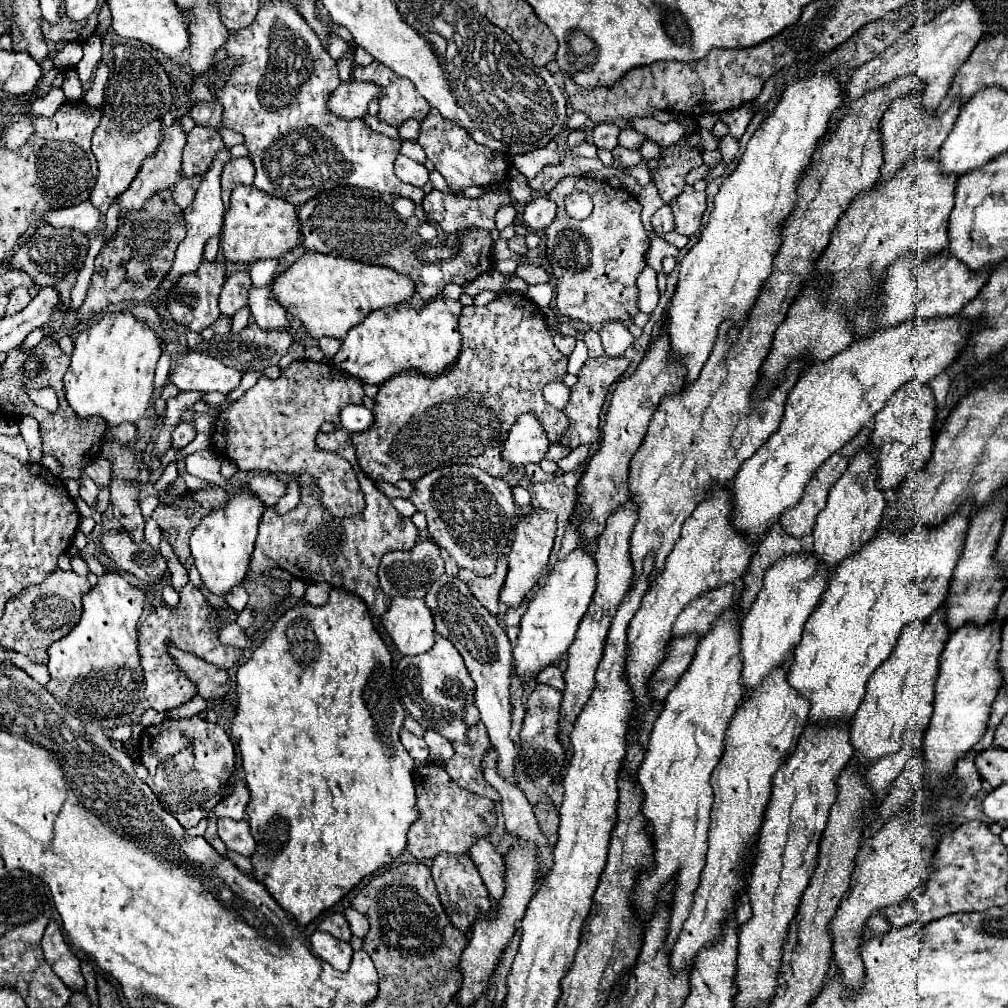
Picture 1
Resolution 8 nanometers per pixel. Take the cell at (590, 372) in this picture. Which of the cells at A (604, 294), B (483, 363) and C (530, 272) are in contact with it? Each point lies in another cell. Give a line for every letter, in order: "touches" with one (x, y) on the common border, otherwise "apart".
A: apart
B: touches (569, 424)
C: apart

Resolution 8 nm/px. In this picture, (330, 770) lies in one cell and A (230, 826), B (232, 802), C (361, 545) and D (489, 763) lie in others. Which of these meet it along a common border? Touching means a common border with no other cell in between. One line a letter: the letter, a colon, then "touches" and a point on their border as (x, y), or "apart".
A: touches (252, 836)
B: touches (249, 797)
C: touches (356, 595)
D: apart

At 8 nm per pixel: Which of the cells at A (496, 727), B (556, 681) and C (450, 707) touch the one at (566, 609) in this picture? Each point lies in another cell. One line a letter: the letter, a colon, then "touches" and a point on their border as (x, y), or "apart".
A: touches (512, 657)
B: touches (544, 668)
C: apart

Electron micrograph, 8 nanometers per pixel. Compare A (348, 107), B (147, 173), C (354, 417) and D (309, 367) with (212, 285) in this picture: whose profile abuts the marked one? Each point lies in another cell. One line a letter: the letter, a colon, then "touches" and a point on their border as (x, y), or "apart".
A: apart
B: apart
C: apart
D: apart

